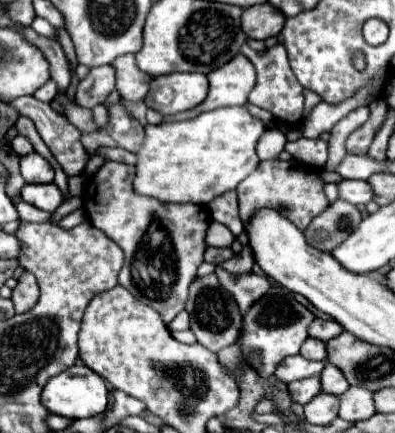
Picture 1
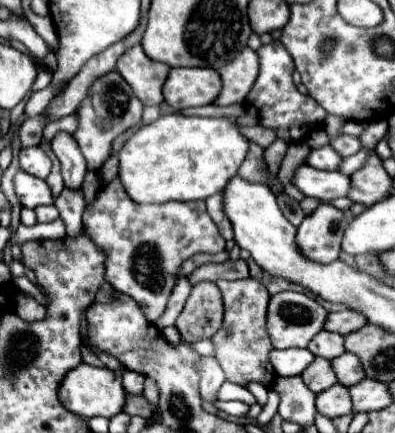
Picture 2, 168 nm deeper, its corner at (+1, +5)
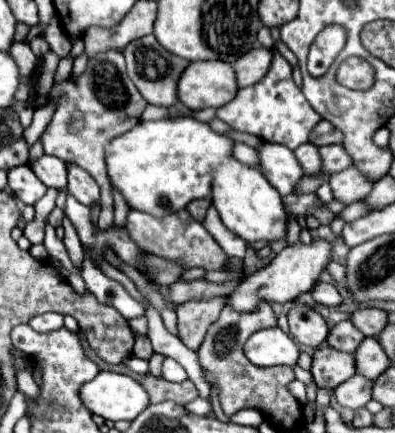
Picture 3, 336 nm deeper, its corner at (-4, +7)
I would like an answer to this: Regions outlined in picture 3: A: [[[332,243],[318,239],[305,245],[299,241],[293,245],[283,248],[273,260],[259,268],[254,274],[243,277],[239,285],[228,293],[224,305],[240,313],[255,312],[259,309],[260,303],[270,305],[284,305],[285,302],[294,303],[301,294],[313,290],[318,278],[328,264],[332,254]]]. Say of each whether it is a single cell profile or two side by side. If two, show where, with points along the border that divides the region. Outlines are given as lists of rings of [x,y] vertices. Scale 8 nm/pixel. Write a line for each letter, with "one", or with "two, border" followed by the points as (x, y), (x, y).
A: one

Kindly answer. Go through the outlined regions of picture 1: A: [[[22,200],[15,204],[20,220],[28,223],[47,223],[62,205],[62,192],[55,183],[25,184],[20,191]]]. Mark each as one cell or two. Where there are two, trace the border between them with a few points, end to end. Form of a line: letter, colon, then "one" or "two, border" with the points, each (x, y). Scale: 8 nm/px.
A: two, border (22, 200), (37, 206), (52, 213)

